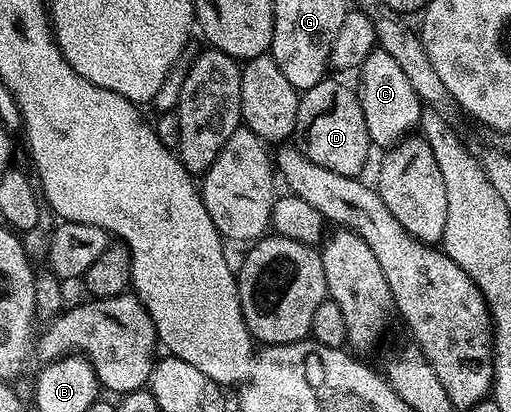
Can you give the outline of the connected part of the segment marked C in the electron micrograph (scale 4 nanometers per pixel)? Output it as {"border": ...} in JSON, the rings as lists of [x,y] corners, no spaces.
{"border":[[[374,47],[371,54],[359,69],[361,88],[359,95],[363,106],[363,118],[367,122],[367,134],[374,145],[381,150],[388,150],[400,143],[414,131],[413,128],[422,123],[423,105],[421,99],[411,90],[411,82],[407,82],[407,74],[395,63],[395,58],[387,54],[382,48]]]}

